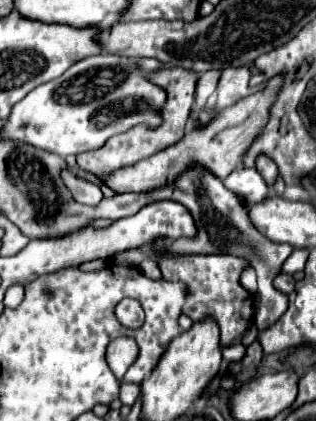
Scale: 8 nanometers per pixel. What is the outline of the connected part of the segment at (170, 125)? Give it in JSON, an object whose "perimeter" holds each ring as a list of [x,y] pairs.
{"perimeter":[[[165,68],[165,70],[159,70],[151,76],[151,80],[155,84],[159,84],[161,88],[165,88],[167,92],[167,102],[165,102],[165,120],[161,124],[161,128],[157,130],[149,130],[149,128],[133,128],[133,132],[127,132],[127,134],[121,134],[121,136],[113,136],[105,142],[105,146],[101,146],[99,150],[91,150],[91,152],[85,152],[85,154],[79,154],[77,156],[77,166],[83,168],[85,172],[91,172],[97,176],[97,180],[101,180],[103,174],[111,174],[115,172],[117,168],[127,168],[131,164],[137,164],[137,160],[145,160],[169,146],[173,146],[175,142],[179,142],[183,136],[185,136],[185,124],[187,124],[187,118],[191,114],[191,108],[193,108],[193,98],[195,98],[195,72],[185,72],[183,68]]]}

